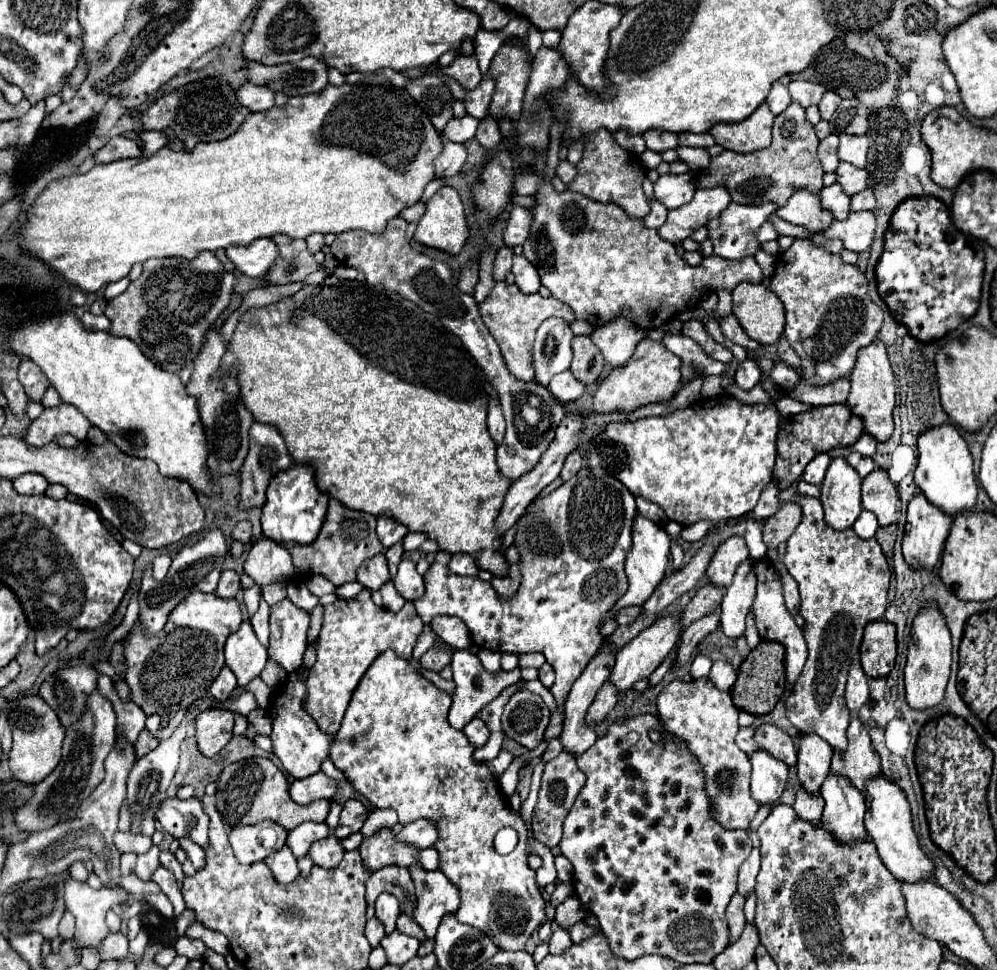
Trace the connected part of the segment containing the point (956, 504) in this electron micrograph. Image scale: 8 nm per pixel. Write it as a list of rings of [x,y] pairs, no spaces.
[[[949,423],[929,429],[923,435],[919,435],[917,451],[919,451],[919,463],[915,469],[915,483],[925,493],[925,497],[933,505],[943,509],[947,515],[957,515],[961,511],[975,509],[977,481],[973,473],[973,457],[959,431]]]

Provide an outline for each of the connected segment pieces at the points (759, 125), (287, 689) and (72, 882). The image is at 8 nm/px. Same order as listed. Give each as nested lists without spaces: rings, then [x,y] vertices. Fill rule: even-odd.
[[[763,103],[745,121],[717,123],[711,127],[711,133],[715,141],[725,149],[737,153],[753,153],[769,147],[773,117],[775,115],[769,111],[769,105]]]
[[[289,673],[287,683],[275,691],[273,705],[267,709],[273,721],[271,741],[275,745],[275,755],[281,759],[285,771],[291,773],[291,777],[295,779],[305,779],[309,775],[319,773],[321,763],[329,755],[329,745],[331,745],[331,739],[319,727],[315,727],[313,719],[303,709],[303,697],[307,697],[305,693],[307,693],[305,681],[301,681],[297,673]]]
[[[73,877],[65,879],[65,903],[77,919],[75,939],[83,947],[97,947],[109,933],[105,925],[105,913],[113,903],[121,903],[129,897],[125,889],[91,889]]]

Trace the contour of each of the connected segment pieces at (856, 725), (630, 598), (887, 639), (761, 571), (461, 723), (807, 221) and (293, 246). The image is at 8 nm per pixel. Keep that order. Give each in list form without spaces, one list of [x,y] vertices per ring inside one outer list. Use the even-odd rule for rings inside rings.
[[[857,717],[851,719],[847,737],[849,737],[847,757],[833,757],[831,771],[835,775],[845,777],[853,787],[857,787],[865,795],[865,781],[881,775],[879,755],[873,751],[871,739]]]
[[[635,515],[633,519],[633,529],[631,529],[631,549],[627,553],[625,559],[625,571],[629,577],[629,589],[627,593],[613,605],[613,609],[607,613],[602,619],[602,625],[615,615],[615,611],[619,611],[621,607],[631,607],[631,605],[643,605],[647,601],[647,597],[651,595],[651,591],[655,589],[655,585],[659,585],[659,581],[665,577],[665,569],[667,569],[667,555],[669,555],[669,535],[665,533],[663,527],[659,527],[655,521],[643,517],[643,515]]]
[[[871,621],[865,627],[861,643],[861,667],[867,677],[885,677],[895,665],[897,643],[895,625],[889,621]]]
[[[757,561],[755,575],[757,575],[757,595],[755,595],[755,601],[751,607],[755,625],[759,629],[761,639],[775,641],[775,643],[781,643],[785,647],[785,673],[787,673],[787,681],[793,685],[795,677],[799,677],[799,673],[803,671],[803,665],[807,661],[807,645],[803,639],[803,631],[797,627],[793,615],[785,607],[783,583],[781,583],[781,577],[779,577],[777,569],[773,567],[773,563],[771,561]]]
[[[467,649],[453,653],[451,671],[453,671],[453,681],[455,681],[455,693],[453,693],[453,705],[451,705],[451,711],[449,711],[449,723],[451,723],[451,727],[455,727],[455,729],[463,729],[469,721],[475,719],[475,715],[477,715],[487,703],[491,703],[495,697],[499,697],[505,687],[517,683],[519,677],[521,677],[519,667],[513,669],[513,671],[497,671],[497,673],[487,671],[487,669],[481,665],[479,657],[473,655],[473,653],[467,653]]]
[[[795,193],[795,197],[791,197],[791,201],[787,201],[787,205],[779,207],[777,217],[805,227],[807,231],[825,231],[833,217],[831,213],[827,213],[821,205],[819,205],[819,197],[811,195],[811,193]]]
[[[277,235],[273,239],[279,247],[279,255],[275,265],[271,265],[269,273],[265,275],[267,285],[285,285],[293,281],[303,281],[307,275],[321,269],[313,253],[309,253],[305,239],[297,241],[283,235]]]

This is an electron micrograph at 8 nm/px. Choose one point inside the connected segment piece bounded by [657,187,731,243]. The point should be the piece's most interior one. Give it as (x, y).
(707, 203)

